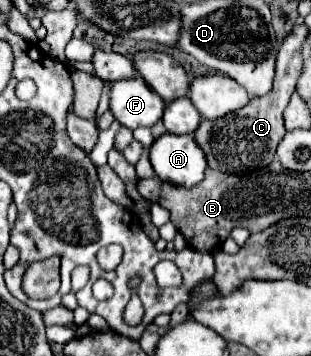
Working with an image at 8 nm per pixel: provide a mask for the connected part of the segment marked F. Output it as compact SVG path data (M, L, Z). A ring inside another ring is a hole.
M141 77L113 81L111 85L111 111L123 127L153 127L163 117L165 105Z

